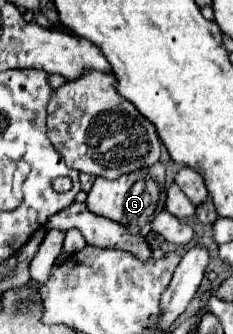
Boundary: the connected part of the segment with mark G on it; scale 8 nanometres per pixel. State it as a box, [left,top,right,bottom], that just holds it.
[86,162,166,236]

